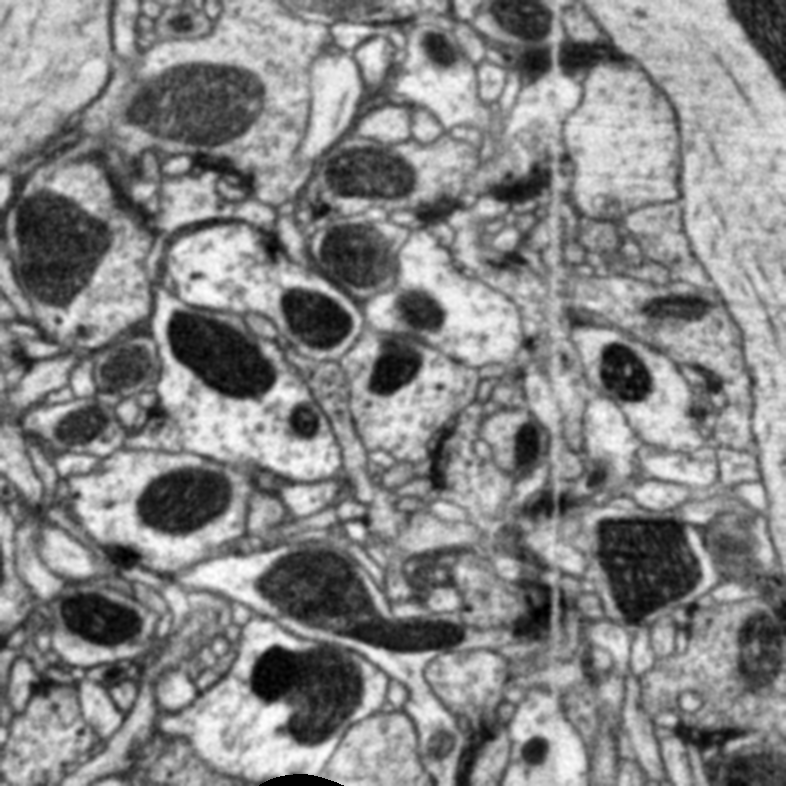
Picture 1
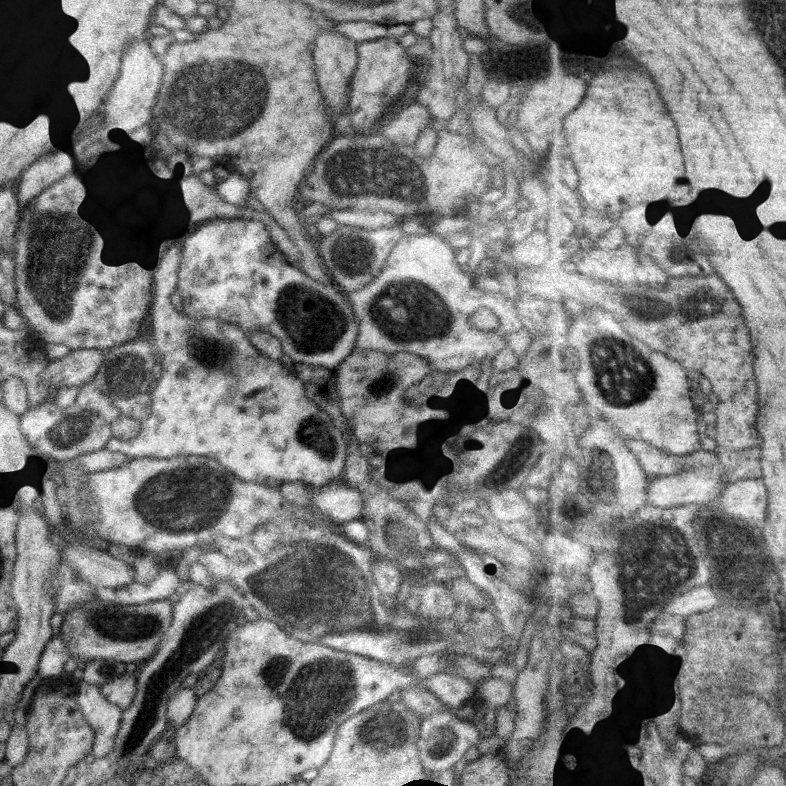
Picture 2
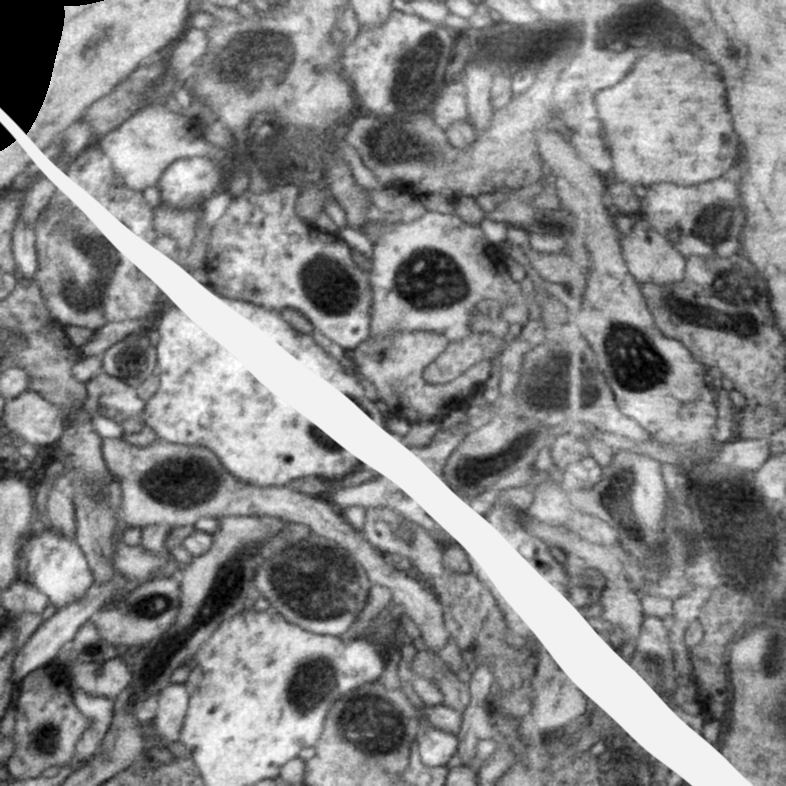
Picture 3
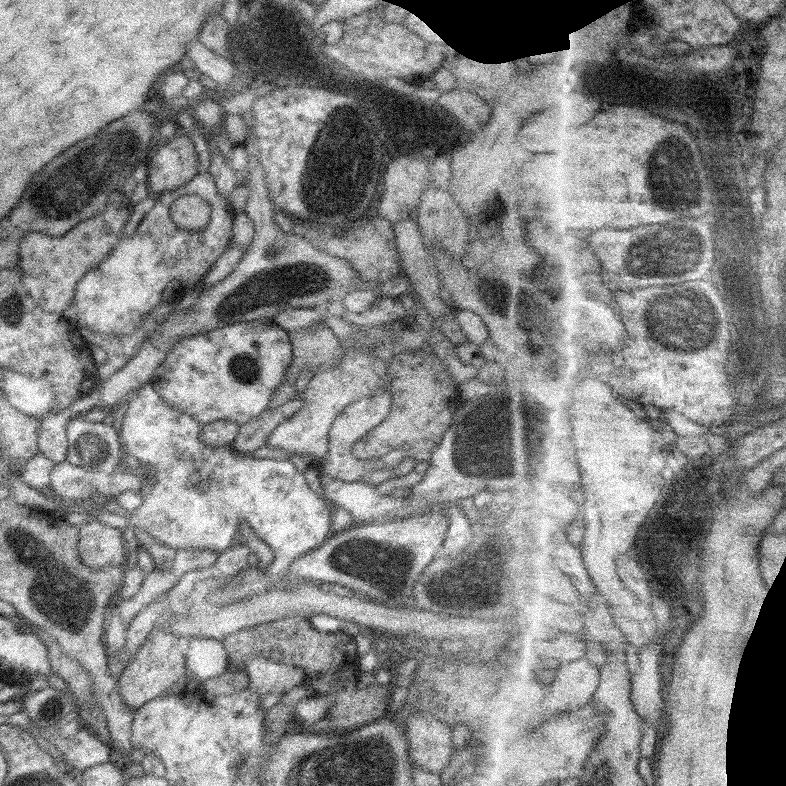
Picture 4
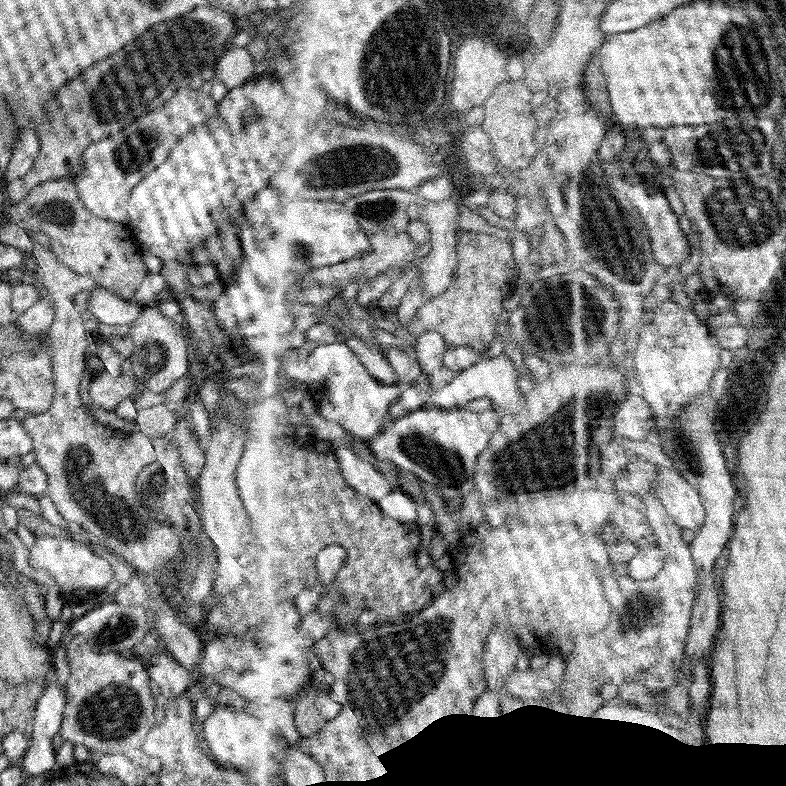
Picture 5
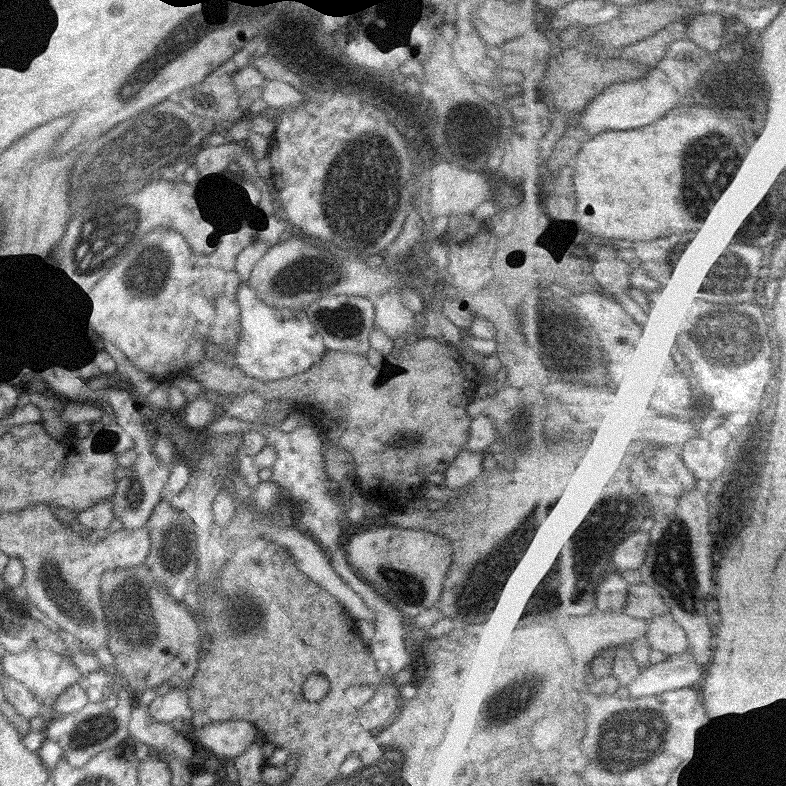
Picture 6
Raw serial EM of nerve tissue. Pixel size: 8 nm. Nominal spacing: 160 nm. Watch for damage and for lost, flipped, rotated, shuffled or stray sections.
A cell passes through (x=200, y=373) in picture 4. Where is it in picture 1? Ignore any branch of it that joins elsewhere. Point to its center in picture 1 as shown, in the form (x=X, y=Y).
(x=227, y=268)

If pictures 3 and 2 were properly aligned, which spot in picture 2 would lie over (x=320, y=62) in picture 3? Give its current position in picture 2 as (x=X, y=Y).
(x=288, y=93)

